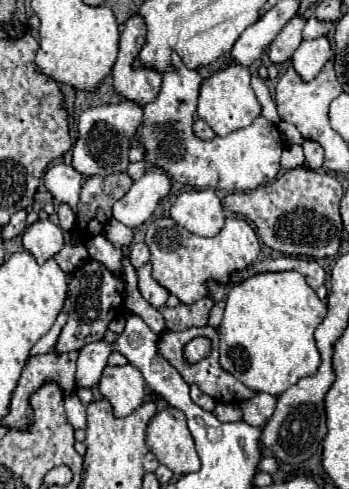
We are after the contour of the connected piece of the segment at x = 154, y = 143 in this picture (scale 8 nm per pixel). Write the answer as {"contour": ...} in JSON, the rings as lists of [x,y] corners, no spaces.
{"contour":[[[173,53],[175,71],[163,75],[163,85],[157,99],[143,107],[141,145],[147,151],[147,161],[161,167],[173,181],[189,183],[193,187],[217,187],[227,191],[251,191],[267,181],[273,181],[279,173],[279,157],[283,151],[283,139],[275,123],[257,117],[249,127],[229,133],[223,139],[201,141],[193,135],[193,115],[197,107],[201,75],[187,69],[179,55]]]}

